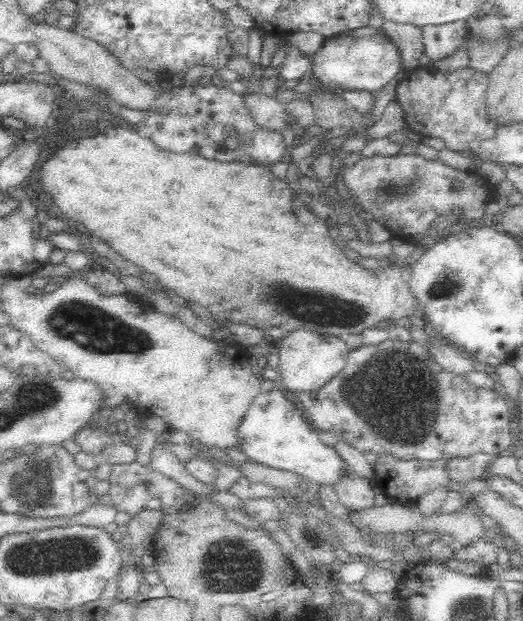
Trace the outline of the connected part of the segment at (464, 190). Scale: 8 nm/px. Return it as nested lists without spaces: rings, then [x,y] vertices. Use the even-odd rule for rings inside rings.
[[[409,150],[396,156],[363,157],[345,168],[343,180],[356,206],[374,226],[381,224],[388,233],[404,240],[411,236],[411,242],[420,239],[426,226],[450,208],[463,208],[467,223],[480,222],[493,192],[493,186],[485,177],[470,170],[453,168],[438,157],[430,160]],[[453,179],[463,181],[460,190],[451,189]]]

